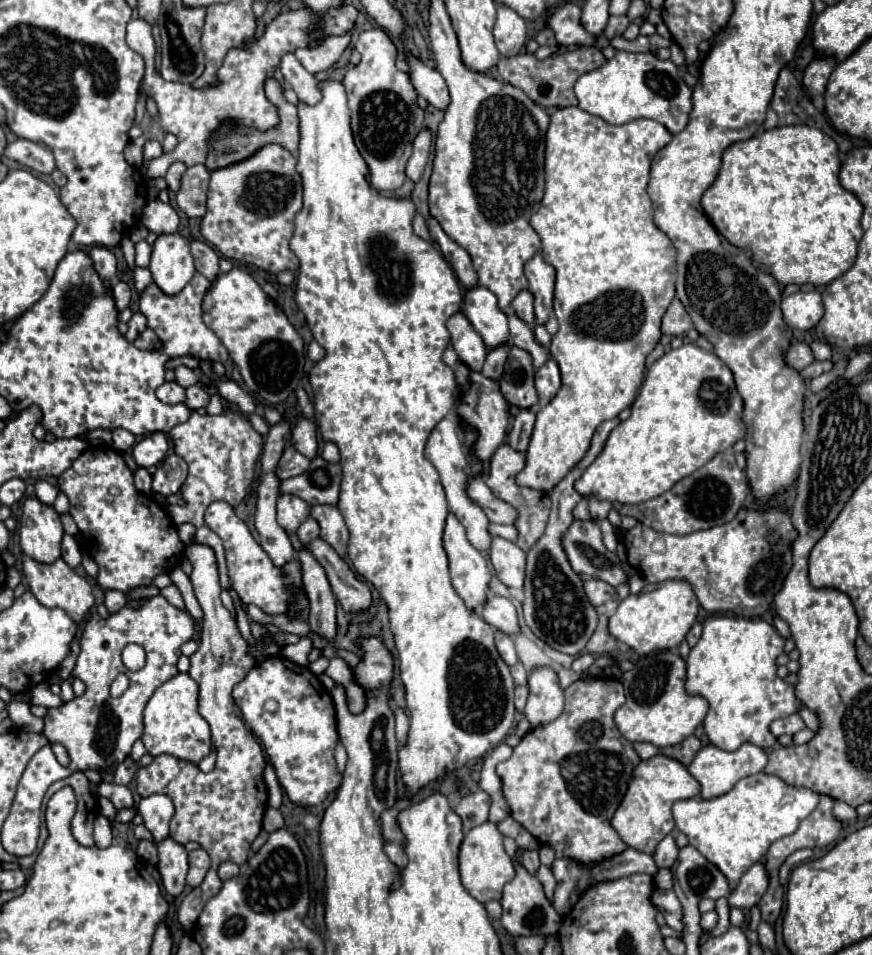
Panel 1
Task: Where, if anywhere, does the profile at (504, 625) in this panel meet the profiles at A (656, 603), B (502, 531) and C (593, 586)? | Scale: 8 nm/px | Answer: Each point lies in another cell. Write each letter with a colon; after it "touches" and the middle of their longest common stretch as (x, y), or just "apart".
A: apart
B: apart
C: apart

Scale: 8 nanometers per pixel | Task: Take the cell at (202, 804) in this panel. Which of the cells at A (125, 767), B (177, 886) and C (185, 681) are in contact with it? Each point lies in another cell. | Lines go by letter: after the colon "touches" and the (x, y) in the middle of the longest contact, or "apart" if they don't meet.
A: touches (135, 774)
B: touches (175, 841)
C: touches (199, 711)

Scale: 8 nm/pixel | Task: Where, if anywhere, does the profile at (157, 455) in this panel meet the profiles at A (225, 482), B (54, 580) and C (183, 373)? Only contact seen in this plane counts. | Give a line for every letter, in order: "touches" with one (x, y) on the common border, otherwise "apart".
A: touches (169, 441)
B: apart
C: apart

